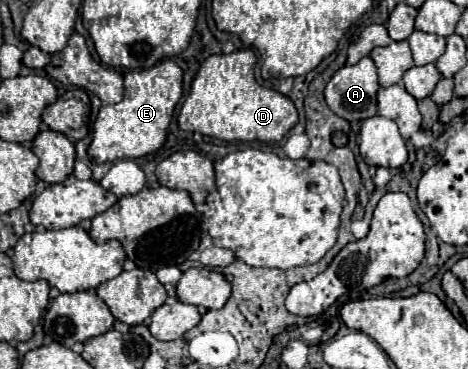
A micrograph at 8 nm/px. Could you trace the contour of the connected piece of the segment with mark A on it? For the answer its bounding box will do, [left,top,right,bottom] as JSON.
[325,57,379,121]

